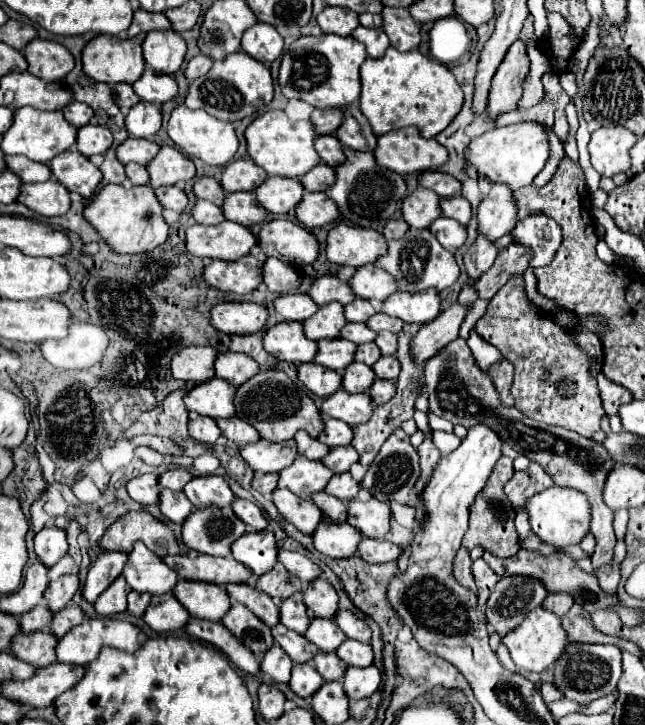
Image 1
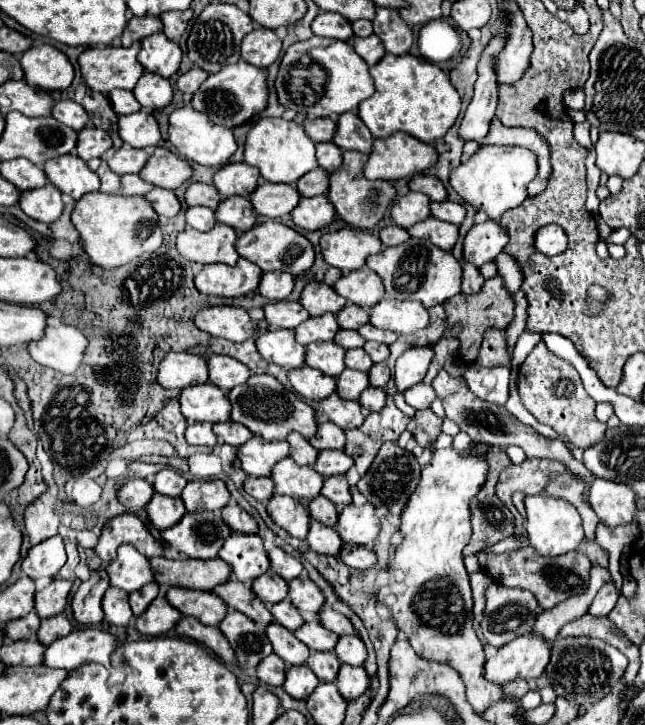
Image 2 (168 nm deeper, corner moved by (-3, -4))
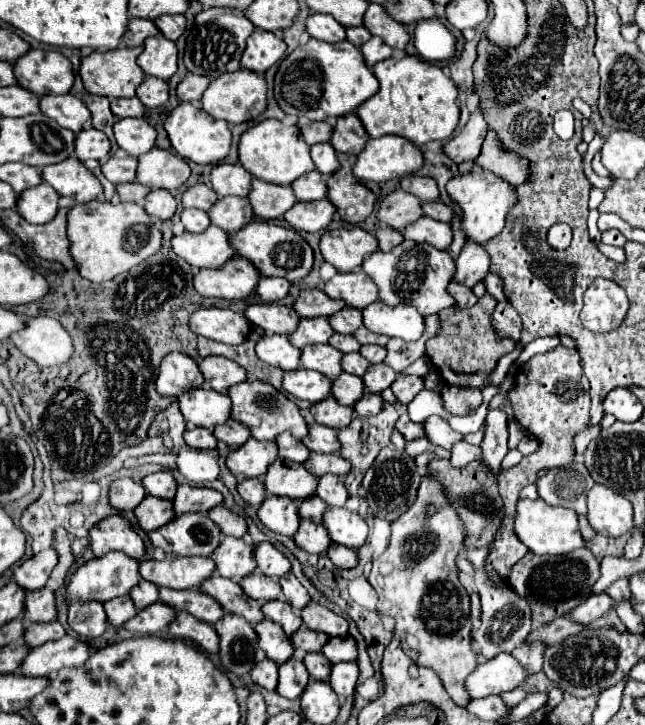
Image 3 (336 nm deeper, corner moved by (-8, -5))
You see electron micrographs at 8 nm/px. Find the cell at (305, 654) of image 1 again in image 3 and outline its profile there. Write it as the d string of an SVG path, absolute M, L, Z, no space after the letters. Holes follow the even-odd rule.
M262 620L254 630L258 634L260 648L266 652L266 656L274 656L270 660L274 660L276 664L284 664L284 660L290 660L294 656L294 646L280 624L272 620Z

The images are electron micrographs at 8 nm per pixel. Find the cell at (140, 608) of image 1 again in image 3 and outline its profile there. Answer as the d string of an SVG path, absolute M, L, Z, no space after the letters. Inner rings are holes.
M142 578L142 580L138 582L138 586L130 590L130 596L132 596L132 600L134 600L134 606L136 606L138 610L142 610L142 608L158 602L158 588L156 588L154 584L148 584L148 580Z

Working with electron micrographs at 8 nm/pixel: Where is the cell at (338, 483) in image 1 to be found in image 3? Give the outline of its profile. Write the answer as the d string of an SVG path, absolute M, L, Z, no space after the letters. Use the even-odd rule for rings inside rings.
M336 474L320 476L316 494L328 504L328 506L344 506L348 500L348 490L344 486L344 478Z

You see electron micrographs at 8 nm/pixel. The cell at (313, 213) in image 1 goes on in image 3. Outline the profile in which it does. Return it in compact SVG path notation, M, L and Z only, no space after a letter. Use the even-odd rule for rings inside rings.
M328 198L316 200L316 202L296 202L294 208L290 208L284 218L292 224L294 230L300 232L320 232L326 228L336 214L334 204Z

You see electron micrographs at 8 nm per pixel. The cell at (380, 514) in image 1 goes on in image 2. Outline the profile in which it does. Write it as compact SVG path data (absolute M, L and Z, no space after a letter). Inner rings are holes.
M365 503L363 507L343 507L339 511L335 531L345 543L369 547L379 533L379 517L375 515L375 507L371 507L371 503Z

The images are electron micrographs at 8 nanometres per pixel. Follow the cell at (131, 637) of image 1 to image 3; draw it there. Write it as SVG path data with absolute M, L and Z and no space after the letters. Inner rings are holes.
M64 636L56 642L46 642L38 648L32 648L20 670L26 676L52 676L62 668L84 664L90 654L92 648L88 642Z

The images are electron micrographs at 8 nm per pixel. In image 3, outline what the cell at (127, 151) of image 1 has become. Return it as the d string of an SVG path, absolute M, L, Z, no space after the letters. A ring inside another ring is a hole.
M110 156L108 162L102 166L102 172L110 182L124 184L136 180L136 168L138 168L138 158L134 156L124 156L124 158Z

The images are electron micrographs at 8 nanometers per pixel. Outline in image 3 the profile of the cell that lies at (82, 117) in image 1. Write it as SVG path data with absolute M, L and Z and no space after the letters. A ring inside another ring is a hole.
M62 94L62 96L42 96L40 100L40 110L50 116L52 120L56 120L60 126L72 130L74 134L80 132L86 122L90 120L90 112L84 106L82 100L78 100L72 94Z

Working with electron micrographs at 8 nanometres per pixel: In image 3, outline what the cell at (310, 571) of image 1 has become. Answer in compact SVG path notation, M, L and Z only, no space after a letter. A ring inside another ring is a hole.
M260 542L256 546L254 554L256 554L254 558L258 562L258 568L270 578L280 578L280 576L284 576L292 570L290 560L276 546L272 546L270 542Z

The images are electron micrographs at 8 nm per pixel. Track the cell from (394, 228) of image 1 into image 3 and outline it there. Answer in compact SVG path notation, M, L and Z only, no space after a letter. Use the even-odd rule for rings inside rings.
M388 226L378 228L376 238L378 238L378 242L380 242L380 250L382 250L382 252L392 250L396 244L400 244L400 242L404 240L404 236L402 236L400 230L392 230L392 228L388 228Z

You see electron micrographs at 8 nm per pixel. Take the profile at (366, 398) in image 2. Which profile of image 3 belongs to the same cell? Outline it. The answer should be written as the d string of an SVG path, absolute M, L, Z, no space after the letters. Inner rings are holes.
M364 392L364 396L354 404L354 410L360 418L368 418L374 416L382 410L382 396L380 394L372 394L372 392Z

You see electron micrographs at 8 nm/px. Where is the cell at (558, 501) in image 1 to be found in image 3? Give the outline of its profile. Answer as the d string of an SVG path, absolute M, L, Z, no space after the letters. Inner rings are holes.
M538 498L538 500L520 500L518 502L514 532L528 546L528 550L532 550L536 554L560 556L560 554L568 554L568 552L584 546L580 526L578 526L578 514L572 512L570 508L550 506L542 498Z

